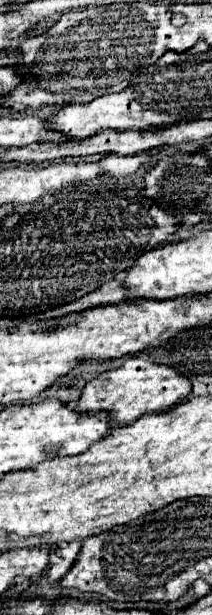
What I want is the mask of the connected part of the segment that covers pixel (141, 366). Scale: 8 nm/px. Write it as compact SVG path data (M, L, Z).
M129 357L123 367L101 373L97 379L89 381L79 397L75 411L79 413L107 411L111 423L129 425L145 413L161 413L175 407L189 393L191 393L191 381L185 375L181 375L177 369L171 369L167 365L157 365L141 357Z

